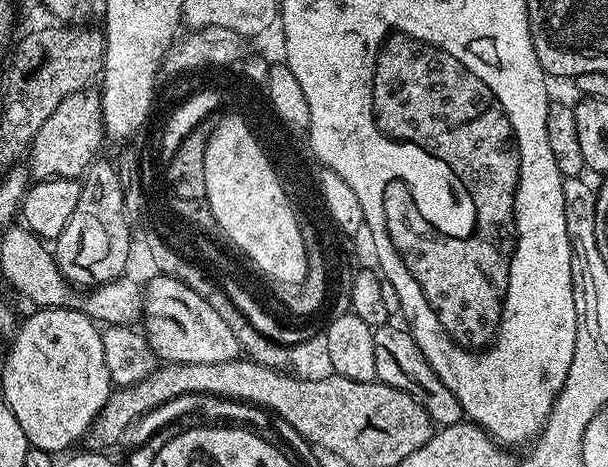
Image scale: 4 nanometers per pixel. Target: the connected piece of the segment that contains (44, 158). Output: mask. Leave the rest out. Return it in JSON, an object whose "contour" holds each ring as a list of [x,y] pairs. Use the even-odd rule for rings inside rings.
{"contour":[[[91,91],[73,92],[66,96],[34,136],[27,154],[27,168],[36,181],[78,179],[94,163],[95,154],[105,139],[105,127],[100,93]]]}

